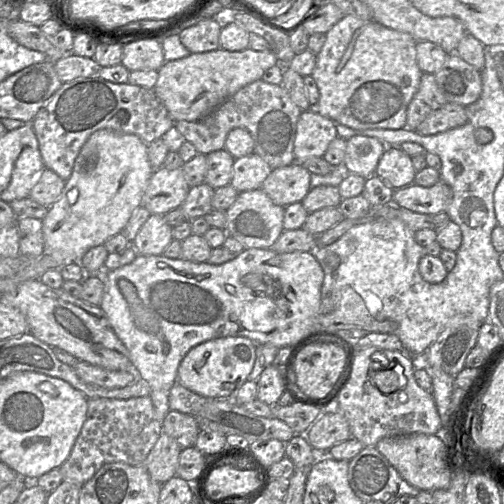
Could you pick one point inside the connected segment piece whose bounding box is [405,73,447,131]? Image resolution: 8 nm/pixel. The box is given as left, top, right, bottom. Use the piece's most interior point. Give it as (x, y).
(428, 97)

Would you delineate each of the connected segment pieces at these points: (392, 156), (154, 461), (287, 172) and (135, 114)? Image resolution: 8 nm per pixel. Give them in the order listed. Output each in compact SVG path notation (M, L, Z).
M387 146L377 164L375 173L393 189L414 184L416 171L411 156L399 146Z
M163 432L161 433L144 463L149 475L155 482L163 485L176 476L181 451L182 448L173 438Z
M298 162L275 168L261 189L277 205L286 207L301 202L309 192L311 173Z
M99 75L78 77L63 83L31 121L45 168L54 171L64 181L71 176L75 159L95 131L108 129L135 134L149 144L161 138L173 125L173 119L154 89L112 83Z

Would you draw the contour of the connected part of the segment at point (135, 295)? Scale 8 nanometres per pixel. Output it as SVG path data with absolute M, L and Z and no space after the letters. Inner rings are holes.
M245 248L234 259L219 265L171 259L162 254L138 254L129 264L114 270L102 270L104 293L99 307L126 347L132 370L149 384L156 419L162 423L170 410L169 393L178 381L178 367L188 351L200 343L226 336L242 336L256 344L292 348L316 333L346 335L346 330L326 330L318 322L323 280L323 269L310 251L280 253L271 248ZM250 272L265 274L265 291L255 291L244 285L242 278Z

